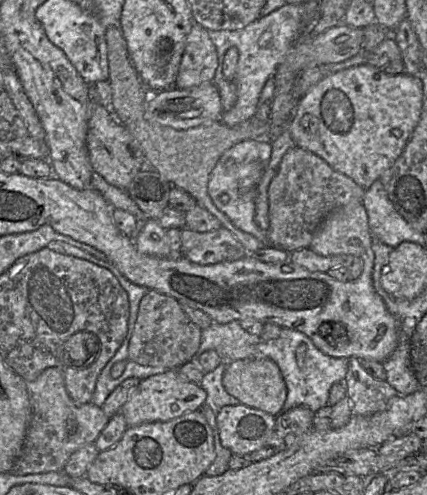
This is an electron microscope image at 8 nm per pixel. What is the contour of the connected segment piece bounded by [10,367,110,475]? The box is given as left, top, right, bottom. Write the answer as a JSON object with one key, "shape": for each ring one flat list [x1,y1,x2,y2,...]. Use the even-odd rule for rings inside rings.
{"shape":[[45,369,34,381,26,382,32,413,24,445,10,472,16,475,63,471,70,456,84,445,94,443,110,420,101,407,79,404,69,396,63,370]]}

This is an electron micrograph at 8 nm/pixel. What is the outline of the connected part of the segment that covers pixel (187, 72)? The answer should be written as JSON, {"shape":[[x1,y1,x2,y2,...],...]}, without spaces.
{"shape":[[194,23,186,38,173,88,188,89,213,82,217,64,216,47,208,31]]}

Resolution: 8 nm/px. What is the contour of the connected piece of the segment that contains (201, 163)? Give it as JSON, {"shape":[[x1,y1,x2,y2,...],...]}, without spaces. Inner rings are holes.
{"shape":[[120,24,106,30,105,40,108,52,109,79,112,88,111,113,133,135,138,142,146,163,151,165,163,178,174,187,190,194,197,204,212,213,243,244,248,254,261,249,264,244,250,233,233,225,230,219,221,212,208,193,210,175,223,153,232,146,245,140,269,140,271,123,254,117,235,126,227,126,220,121,206,123,186,130,152,123,144,118,148,91,136,72,122,35]]}

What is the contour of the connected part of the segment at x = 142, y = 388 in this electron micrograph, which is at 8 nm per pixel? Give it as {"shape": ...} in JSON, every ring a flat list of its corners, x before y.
{"shape":[[169,369,140,380,122,406,120,413,124,416,128,427,143,423,167,422,186,413,200,410,205,404,207,393,199,384,182,379,177,369]]}

